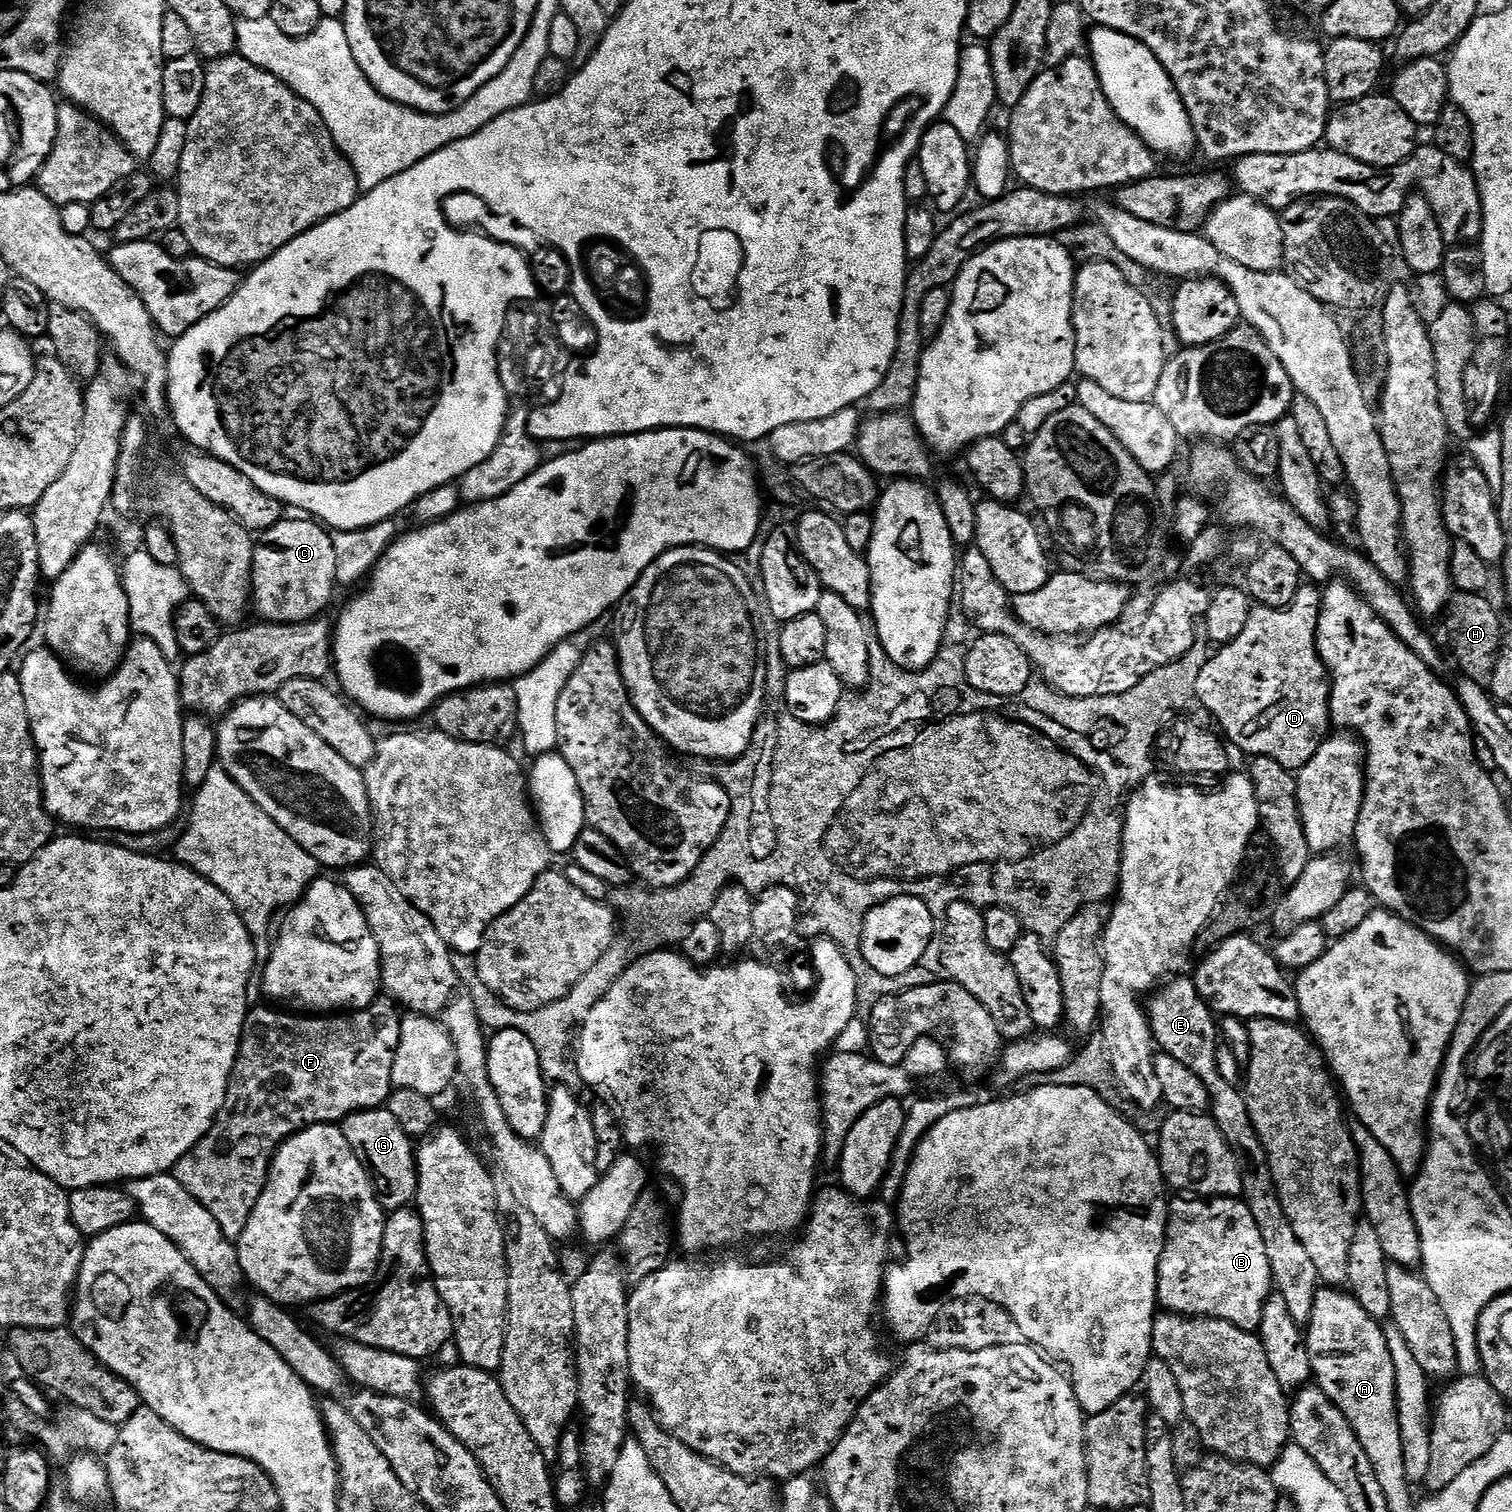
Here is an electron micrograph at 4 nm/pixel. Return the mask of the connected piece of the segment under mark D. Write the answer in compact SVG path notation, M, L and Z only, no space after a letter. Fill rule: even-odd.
M1304 582L1284 608L1253 607L1246 622L1246 630L1242 630L1238 638L1209 655L1196 683L1201 709L1205 713L1209 712L1220 723L1219 731L1233 749L1241 748L1242 751L1249 752L1249 757L1252 758L1274 758L1274 762L1289 770L1304 768L1306 762L1314 758L1318 746L1330 732L1328 669L1316 653L1316 627L1321 595L1321 589L1317 585Z

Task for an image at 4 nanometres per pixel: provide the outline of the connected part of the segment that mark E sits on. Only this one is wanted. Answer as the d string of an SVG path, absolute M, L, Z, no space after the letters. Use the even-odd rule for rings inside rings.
M1180 974L1161 983L1147 997L1146 1013L1148 1025L1152 1028L1152 1039L1155 1047L1163 1055L1178 1058L1178 1062L1182 1062L1186 1070L1192 1070L1198 1078L1202 1078L1208 1091L1211 1118L1232 1147L1232 1153L1235 1154L1237 1161L1242 1165L1244 1177L1242 1199L1247 1204L1250 1214L1254 1214L1254 1222L1258 1222L1262 1242L1266 1242L1266 1258L1270 1258L1275 1291L1282 1298L1286 1298L1286 1306L1290 1306L1290 1318L1294 1318L1296 1324L1306 1326L1314 1310L1316 1291L1322 1286L1318 1278L1318 1270L1314 1270L1314 1262L1310 1254L1306 1254L1306 1246L1298 1242L1294 1234L1294 1226L1290 1226L1282 1210L1282 1202L1276 1193L1276 1184L1272 1181L1268 1155L1254 1130L1245 1093L1241 1089L1239 1092L1236 1084L1226 1082L1226 1078L1218 1074L1217 1017L1198 994L1195 979L1188 977L1187 980L1186 977L1187 975Z

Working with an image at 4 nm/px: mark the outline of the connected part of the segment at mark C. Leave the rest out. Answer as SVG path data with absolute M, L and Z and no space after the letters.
M285 518L279 520L270 530L266 530L259 537L256 549L254 550L254 562L252 563L252 599L251 603L254 605L254 612L257 612L261 621L269 624L301 624L307 620L314 620L325 615L324 612L328 608L328 603L332 600L332 591L338 588L338 583L335 578L335 554L334 546L332 545L332 537L329 529L325 525L317 522L312 518L300 518L304 520L291 520Z

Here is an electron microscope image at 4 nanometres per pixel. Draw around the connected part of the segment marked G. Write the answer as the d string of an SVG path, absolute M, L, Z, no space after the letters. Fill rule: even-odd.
M371 1108L350 1114L342 1122L346 1142L355 1150L356 1157L361 1160L372 1177L372 1185L376 1188L376 1195L380 1197L380 1205L385 1213L399 1212L407 1208L416 1199L416 1148L413 1137L402 1130L398 1118L390 1114L390 1110Z

